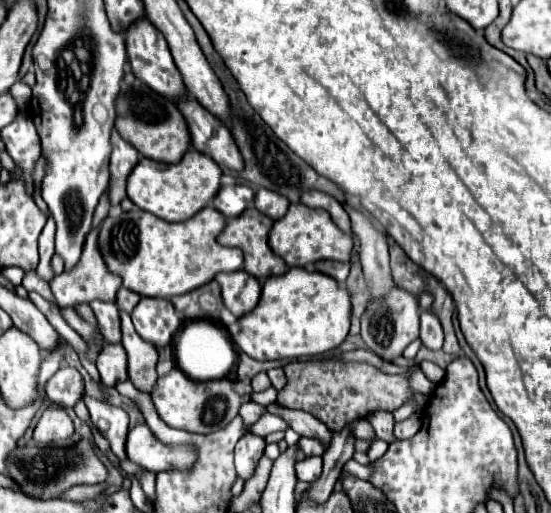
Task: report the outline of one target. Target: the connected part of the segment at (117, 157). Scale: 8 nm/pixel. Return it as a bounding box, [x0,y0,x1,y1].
[109,130,139,206]

